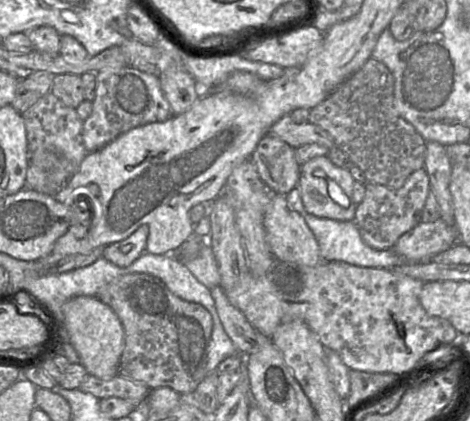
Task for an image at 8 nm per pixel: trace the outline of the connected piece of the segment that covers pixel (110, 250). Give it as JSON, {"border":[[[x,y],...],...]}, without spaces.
{"border":[[[147,225],[140,226],[126,239],[105,246],[102,257],[119,267],[131,265],[145,252],[148,233]]]}

